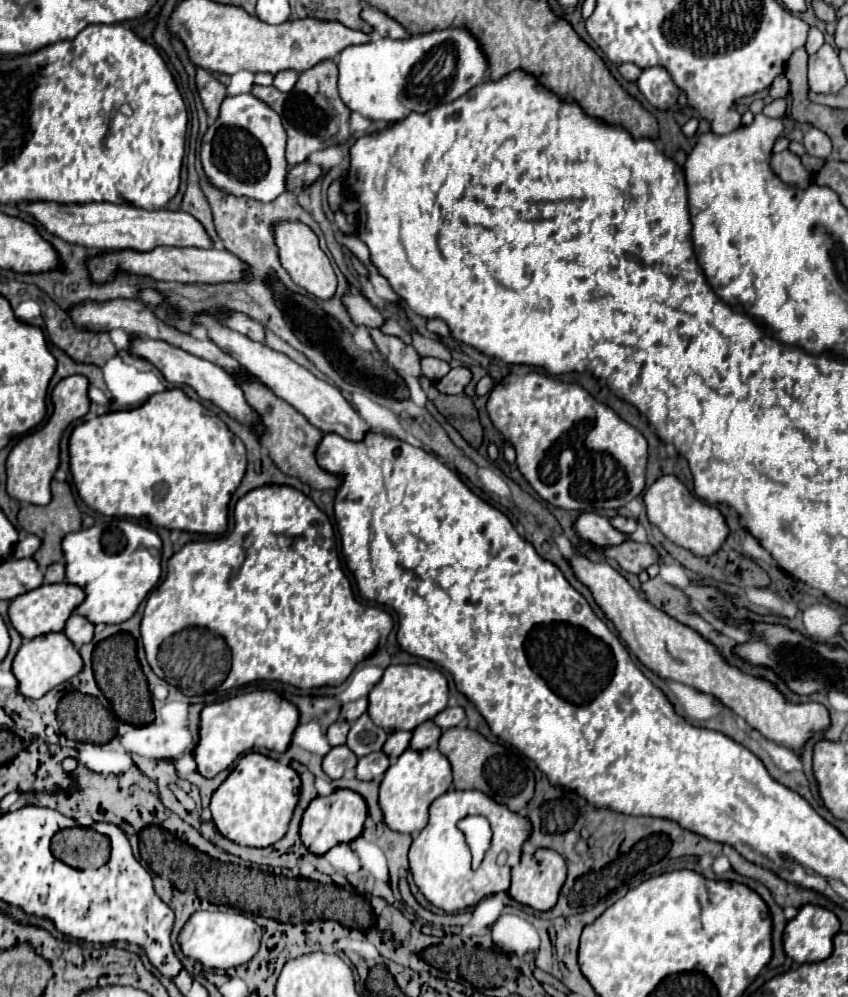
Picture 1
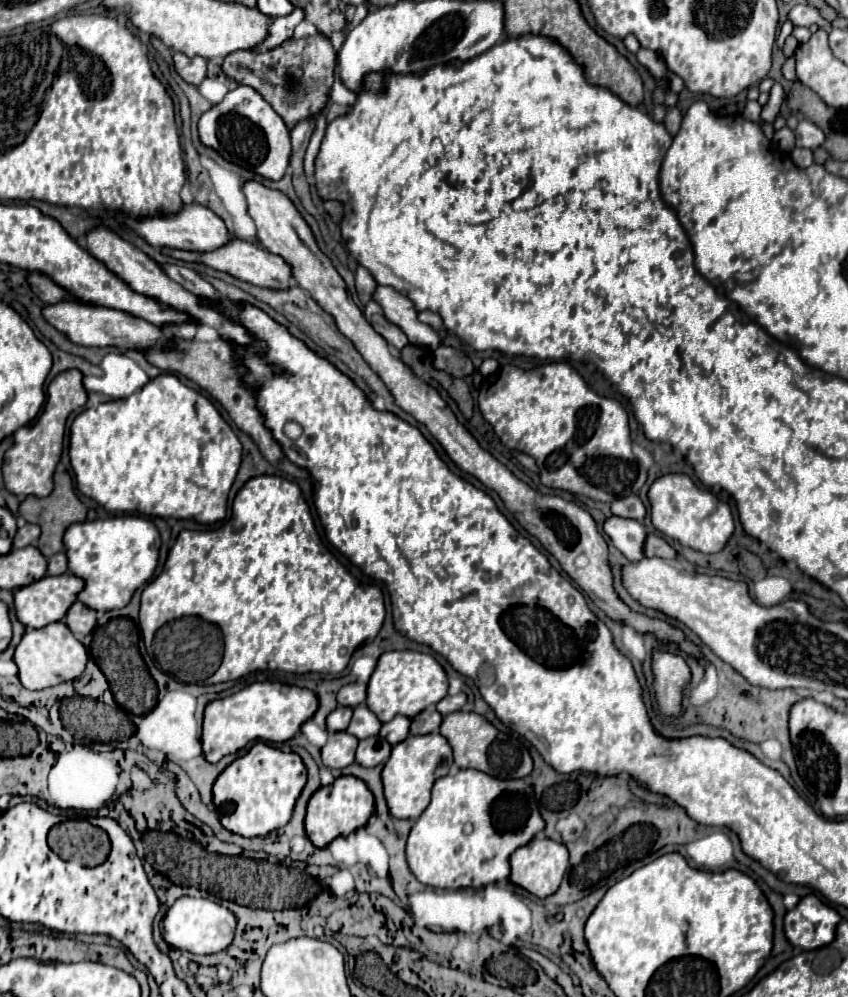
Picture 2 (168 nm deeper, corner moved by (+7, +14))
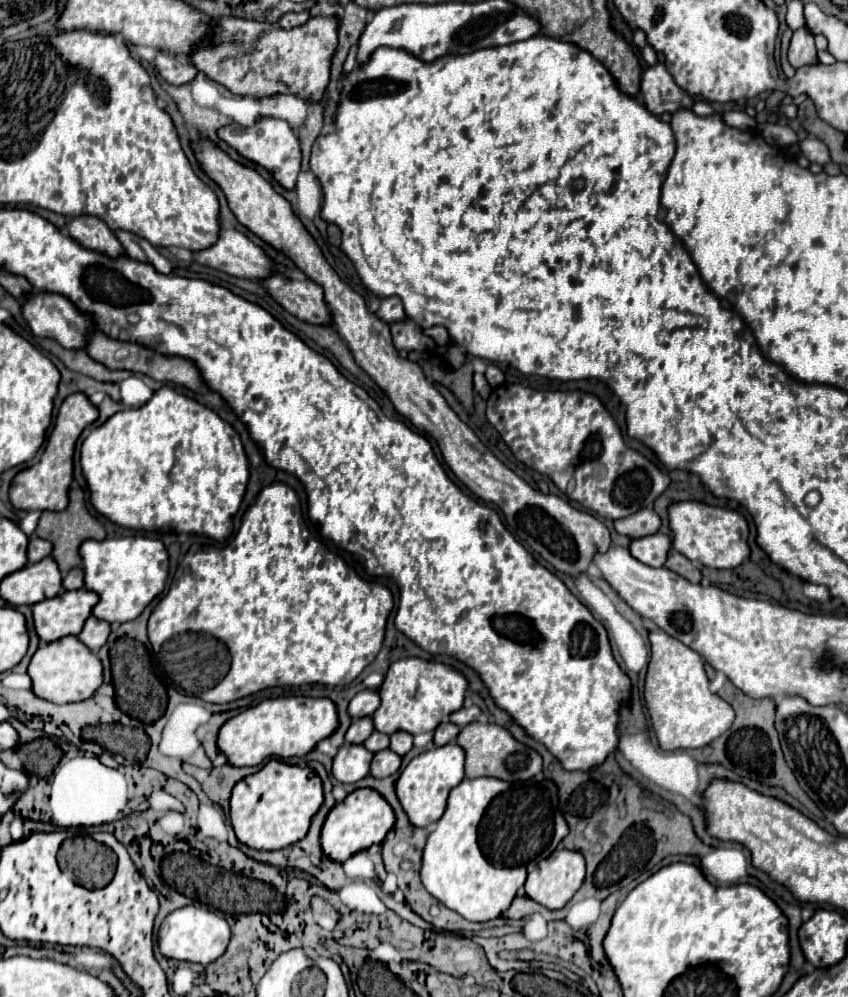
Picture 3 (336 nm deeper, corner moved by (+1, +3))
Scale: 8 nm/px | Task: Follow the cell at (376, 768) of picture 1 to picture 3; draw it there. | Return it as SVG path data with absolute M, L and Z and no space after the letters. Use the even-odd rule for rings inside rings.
M386 748L386 750L374 754L370 774L372 774L374 778L386 778L386 776L392 776L392 774L398 772L400 762L402 762L402 758L400 758L396 752L392 752L390 748Z

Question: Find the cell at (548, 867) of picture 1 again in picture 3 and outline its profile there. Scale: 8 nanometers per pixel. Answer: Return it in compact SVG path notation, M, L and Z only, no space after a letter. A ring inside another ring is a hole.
M558 848L546 860L530 864L528 878L526 878L526 886L524 888L526 888L526 894L534 902L546 906L548 910L560 910L560 908L564 908L572 900L572 896L576 894L576 890L582 886L584 876L586 876L584 856L580 852L576 852L576 850Z

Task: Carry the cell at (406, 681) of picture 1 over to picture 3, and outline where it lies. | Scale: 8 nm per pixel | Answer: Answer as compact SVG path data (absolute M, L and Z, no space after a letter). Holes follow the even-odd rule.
M422 658L398 660L388 668L386 680L380 688L382 704L372 716L374 726L378 732L384 734L394 734L398 730L404 730L414 736L422 732L434 732L436 726L446 716L462 708L466 690L468 690L466 676L448 664L428 662Z

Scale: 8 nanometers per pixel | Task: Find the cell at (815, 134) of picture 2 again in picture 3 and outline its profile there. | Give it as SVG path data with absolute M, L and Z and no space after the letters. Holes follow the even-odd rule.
M808 136L806 140L800 142L800 148L802 148L802 154L810 160L810 162L816 162L816 164L828 164L830 162L830 154L828 154L828 148L822 140L814 138L814 136Z

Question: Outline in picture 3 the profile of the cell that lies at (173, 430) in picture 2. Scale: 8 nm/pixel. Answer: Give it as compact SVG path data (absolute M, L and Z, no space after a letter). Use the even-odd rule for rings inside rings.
M162 386L152 400L134 410L108 418L82 442L82 472L90 486L94 508L112 522L142 532L186 532L224 542L232 534L232 520L248 484L248 458L238 432L216 412Z

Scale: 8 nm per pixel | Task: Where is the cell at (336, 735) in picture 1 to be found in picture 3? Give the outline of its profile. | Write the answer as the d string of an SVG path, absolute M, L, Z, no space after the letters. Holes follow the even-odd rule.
M358 718L352 722L352 726L346 732L346 742L350 744L362 744L370 734L374 732L374 724L372 718Z

